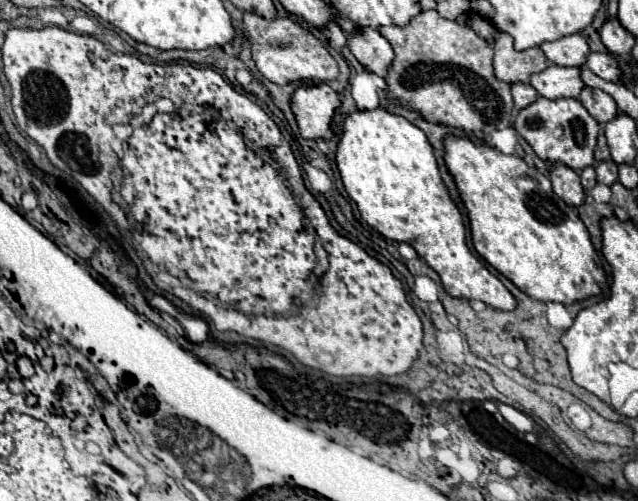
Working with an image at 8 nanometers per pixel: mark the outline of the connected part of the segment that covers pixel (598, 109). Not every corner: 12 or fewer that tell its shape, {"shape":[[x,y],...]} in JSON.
{"shape":[[584,85],[580,101],[598,123],[618,113],[602,89]]}

